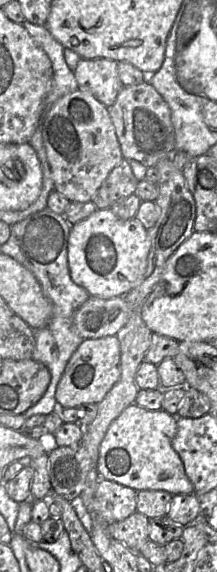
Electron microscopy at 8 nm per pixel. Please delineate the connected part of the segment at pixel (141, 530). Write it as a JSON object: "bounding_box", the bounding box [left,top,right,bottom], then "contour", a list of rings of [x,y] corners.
{"bounding_box":[107,512,150,552],"contour":[[[134,512],[126,519],[109,523],[107,529],[111,536],[125,544],[134,552],[138,552],[149,540],[150,519],[140,512]]]}

